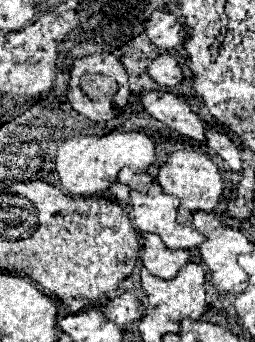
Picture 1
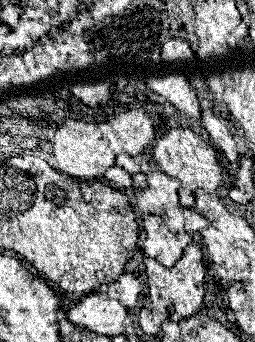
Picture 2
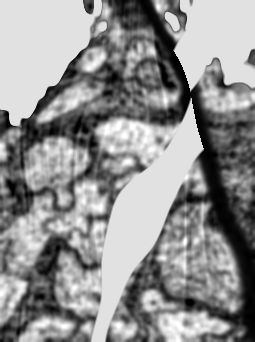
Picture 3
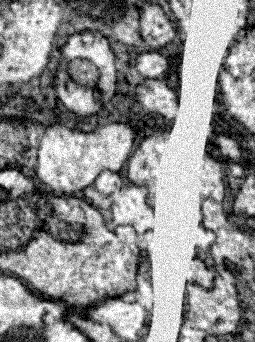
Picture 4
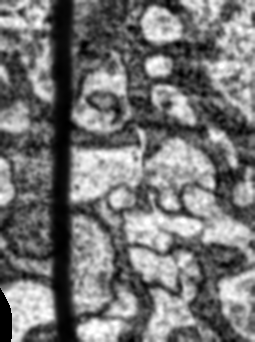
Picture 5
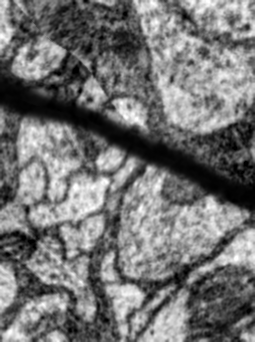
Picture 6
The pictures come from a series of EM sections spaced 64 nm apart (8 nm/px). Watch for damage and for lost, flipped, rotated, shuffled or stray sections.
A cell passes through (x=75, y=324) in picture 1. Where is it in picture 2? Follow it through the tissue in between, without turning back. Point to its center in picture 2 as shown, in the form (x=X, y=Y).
(x=97, y=312)

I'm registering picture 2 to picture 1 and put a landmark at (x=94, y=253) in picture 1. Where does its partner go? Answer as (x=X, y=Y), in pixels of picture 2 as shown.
(x=90, y=234)

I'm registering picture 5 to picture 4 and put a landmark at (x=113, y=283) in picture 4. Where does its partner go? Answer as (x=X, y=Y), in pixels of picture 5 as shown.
(x=86, y=298)

